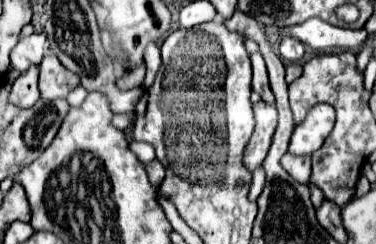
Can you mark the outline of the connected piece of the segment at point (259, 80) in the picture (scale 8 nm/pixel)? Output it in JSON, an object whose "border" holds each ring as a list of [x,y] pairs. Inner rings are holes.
{"border":[[[253,52],[251,62],[253,62],[253,90],[259,92],[265,102],[273,104],[275,100],[273,100],[273,94],[271,94],[271,88],[269,88],[267,68],[265,68],[265,60],[263,60],[261,52]]]}

